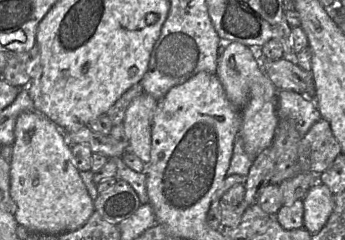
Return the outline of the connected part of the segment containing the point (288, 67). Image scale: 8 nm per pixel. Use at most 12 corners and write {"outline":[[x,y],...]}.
{"outline":[[285,59],[260,61],[278,90],[313,98],[311,71]]}

